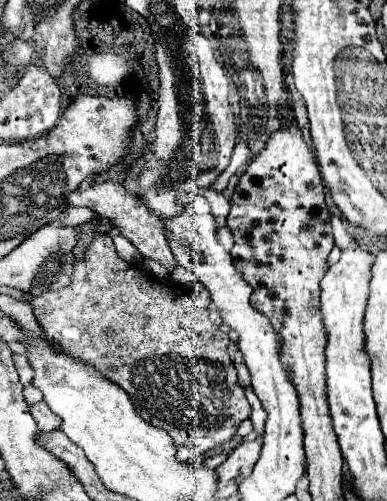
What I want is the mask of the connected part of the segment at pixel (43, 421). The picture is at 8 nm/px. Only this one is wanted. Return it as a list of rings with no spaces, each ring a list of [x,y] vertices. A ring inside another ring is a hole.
[[[44,401],[30,406],[30,413],[37,422],[40,431],[54,431],[54,429],[58,429],[58,425],[60,425],[58,417],[50,411],[50,407],[46,407]]]

